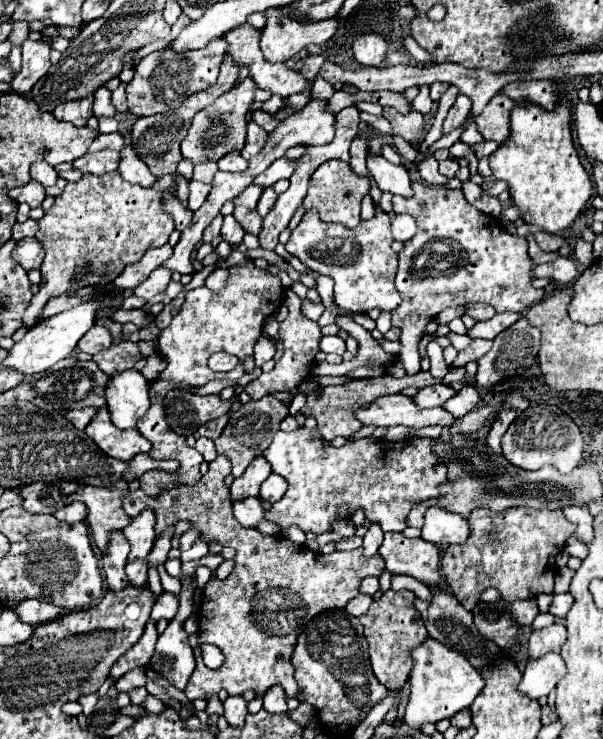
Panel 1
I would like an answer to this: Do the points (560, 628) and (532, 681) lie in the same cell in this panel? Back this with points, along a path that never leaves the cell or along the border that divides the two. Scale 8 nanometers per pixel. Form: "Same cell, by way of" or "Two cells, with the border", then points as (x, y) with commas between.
Two cells, with the border (529, 659), (539, 659), (540, 657), (542, 657), (542, 655), (546, 655), (546, 653), (551, 652), (560, 654)

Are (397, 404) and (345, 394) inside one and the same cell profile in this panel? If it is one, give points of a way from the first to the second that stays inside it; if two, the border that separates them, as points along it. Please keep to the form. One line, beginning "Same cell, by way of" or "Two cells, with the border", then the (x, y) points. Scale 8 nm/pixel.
Two cells, with the border (363, 426), (353, 416), (356, 409), (370, 405), (372, 401), (378, 400), (378, 397), (401, 393)

